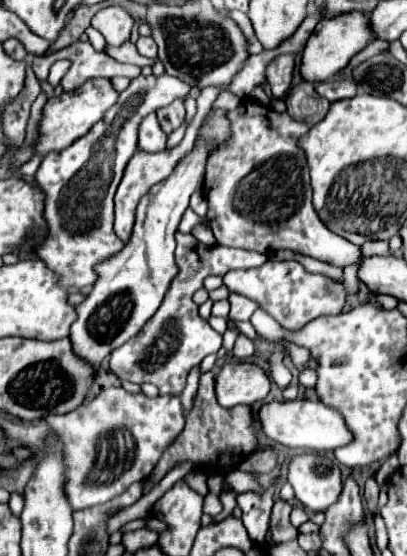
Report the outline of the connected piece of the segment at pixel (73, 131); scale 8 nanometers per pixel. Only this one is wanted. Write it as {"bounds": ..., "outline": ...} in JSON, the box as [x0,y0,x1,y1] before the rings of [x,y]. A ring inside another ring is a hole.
{"bounds":[34,79,118,157],"outline":[[[92,79],[86,81],[82,87],[70,93],[62,93],[60,97],[50,97],[46,105],[42,107],[42,117],[36,125],[38,137],[34,141],[34,153],[38,157],[44,157],[52,151],[62,151],[68,145],[72,145],[78,137],[88,133],[88,129],[104,115],[106,109],[110,109],[118,99],[118,93],[112,89],[108,79]]]}

